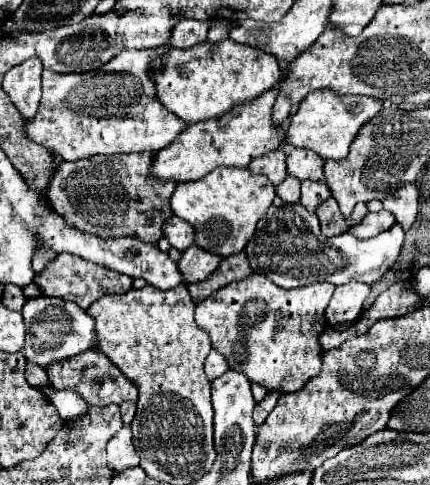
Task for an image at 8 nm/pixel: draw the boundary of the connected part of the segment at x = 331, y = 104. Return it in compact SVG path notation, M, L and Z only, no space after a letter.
M316 91L312 95L306 95L298 111L290 117L290 123L286 127L286 143L298 149L310 149L324 161L340 161L348 155L350 143L358 135L360 127L368 119L378 115L380 109L382 103L366 95L334 95L332 91Z

